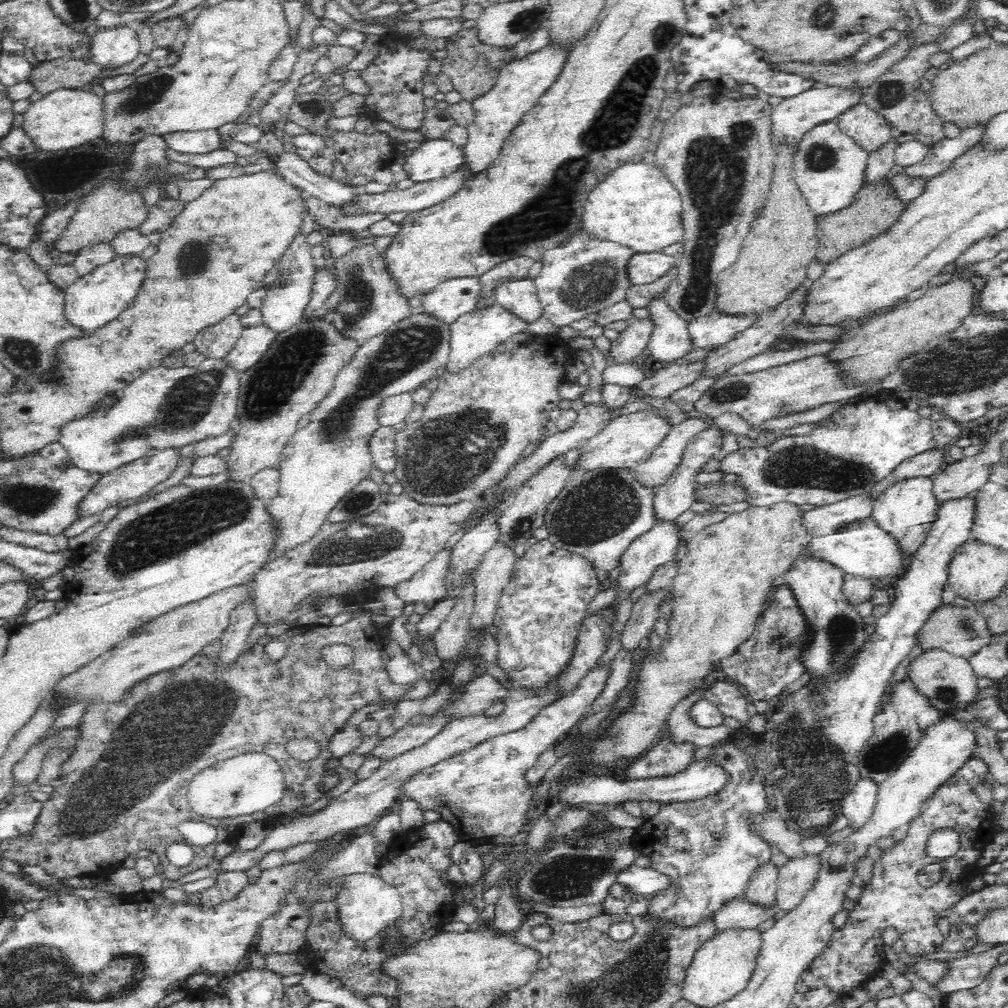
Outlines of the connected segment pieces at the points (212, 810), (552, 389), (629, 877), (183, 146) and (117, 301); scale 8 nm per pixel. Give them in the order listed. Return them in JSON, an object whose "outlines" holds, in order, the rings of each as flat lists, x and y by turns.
{"outlines":[[[248,753,217,762,196,774,189,783,187,798,194,813,206,820,230,821,260,814,282,800,286,793,285,773,266,753]],[[558,335,530,337,527,339,520,339,517,348,514,350,500,349,486,354,482,358,478,358,476,362,472,362,468,368,457,372,444,372,444,374,437,376,438,387,431,392,431,397,423,406,423,413,416,422,407,423,402,430,395,434,396,458,394,474,397,482,403,486,403,492,408,496,415,498,418,502,423,503,455,503,463,500,479,500,484,491,496,485,504,478,509,470,520,460,522,452,526,446,533,441,542,440,546,425,548,424,548,414,555,408,558,409,560,404,560,394,558,394,558,386,565,381,564,368,573,362,574,354,568,340,560,338]],[[632,865,630,869,619,874,618,882,630,886,635,894,642,894,648,898,668,890,672,886,672,877,650,867]],[[217,128,195,131,172,131,163,134,168,147,181,153,207,153,220,146,220,132]],[[117,254,112,262,99,266,84,276,79,276,72,286,63,290,67,320,89,334,115,322,125,310,130,309,137,302,140,288,146,278,146,266,146,260,140,255]]]}

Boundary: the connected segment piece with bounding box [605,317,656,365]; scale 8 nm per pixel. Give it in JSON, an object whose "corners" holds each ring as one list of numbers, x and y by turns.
{"corners":[[636,318,620,332,606,355,608,364,632,364,633,359,647,349,656,322,653,318]]}

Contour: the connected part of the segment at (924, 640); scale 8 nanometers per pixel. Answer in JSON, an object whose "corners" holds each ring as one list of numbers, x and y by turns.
{"corners":[[943,603,932,612,928,622,920,628,918,644,923,650,938,647,968,661,972,656,976,656,982,647,991,642,992,636,986,619,974,607,952,606]]}

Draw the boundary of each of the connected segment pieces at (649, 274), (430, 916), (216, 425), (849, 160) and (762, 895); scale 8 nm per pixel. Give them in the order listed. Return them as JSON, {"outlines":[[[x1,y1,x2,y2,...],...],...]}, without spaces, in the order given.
{"outlines":[[[662,251,635,253,628,262,628,275,630,275,633,285,650,284,664,276,668,270,674,271,678,259,668,256]],[[440,819,417,828,416,832,419,837,416,842,408,840,406,848,400,848,395,858,384,860,376,871,400,893,403,910,395,922,395,929,402,931,406,948,422,940,428,928,450,924,457,907,453,897,459,890,459,886,446,877,446,870,452,864,451,848,459,842,456,830,450,823]],[[206,358,198,367,164,368,156,366,140,374,122,390,120,400,110,410,100,410,60,426,58,442,68,451,71,461,81,469,95,473,110,472,135,461,150,449,183,447,198,441,222,436,237,422,240,373,225,358]],[[836,120,822,123,809,130,797,144,795,181,817,216,827,217,852,206,865,185,869,152,855,139,844,134]],[[772,860,758,865,752,871,750,880,743,892,744,899,748,899,761,906,772,906,776,903,778,890,778,868]]]}

